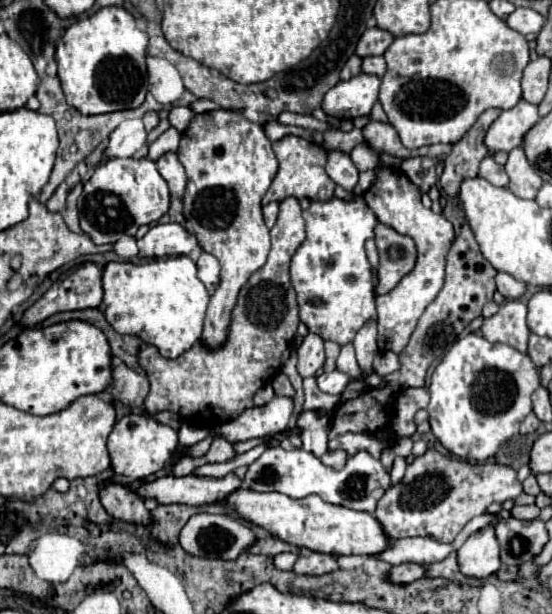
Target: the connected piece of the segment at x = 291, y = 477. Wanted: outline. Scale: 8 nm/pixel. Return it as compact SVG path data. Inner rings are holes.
M268 447L246 471L246 477L242 479L244 489L252 491L278 491L292 499L304 499L308 495L318 495L322 501L332 505L344 505L348 509L356 511L368 511L372 513L384 495L384 491L390 487L390 473L382 467L380 459L372 457L368 451L354 453L342 469L332 469L324 465L314 453L308 453L304 449L292 449L286 451L282 447Z

